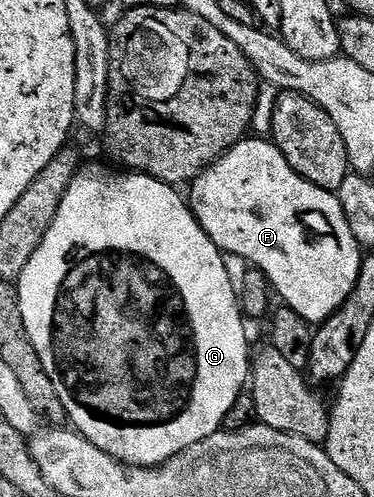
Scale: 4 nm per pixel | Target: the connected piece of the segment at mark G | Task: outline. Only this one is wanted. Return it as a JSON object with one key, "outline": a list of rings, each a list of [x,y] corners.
{"outline":[[[102,172],[79,174],[68,186],[60,206],[56,210],[56,218],[44,234],[44,242],[32,254],[32,262],[24,266],[21,276],[16,281],[20,298],[20,314],[24,318],[24,326],[48,378],[52,378],[52,386],[56,386],[56,398],[66,411],[67,421],[92,446],[100,446],[104,454],[112,454],[121,464],[131,464],[137,468],[154,468],[168,458],[188,450],[188,446],[196,446],[196,442],[204,442],[212,433],[222,428],[228,410],[243,395],[247,387],[252,367],[252,347],[246,337],[247,321],[242,315],[240,293],[232,286],[228,274],[222,270],[224,253],[215,248],[211,240],[200,231],[198,219],[189,207],[174,200],[173,191],[167,185],[159,184],[156,178],[141,174],[122,174],[126,176],[105,176]]]}

